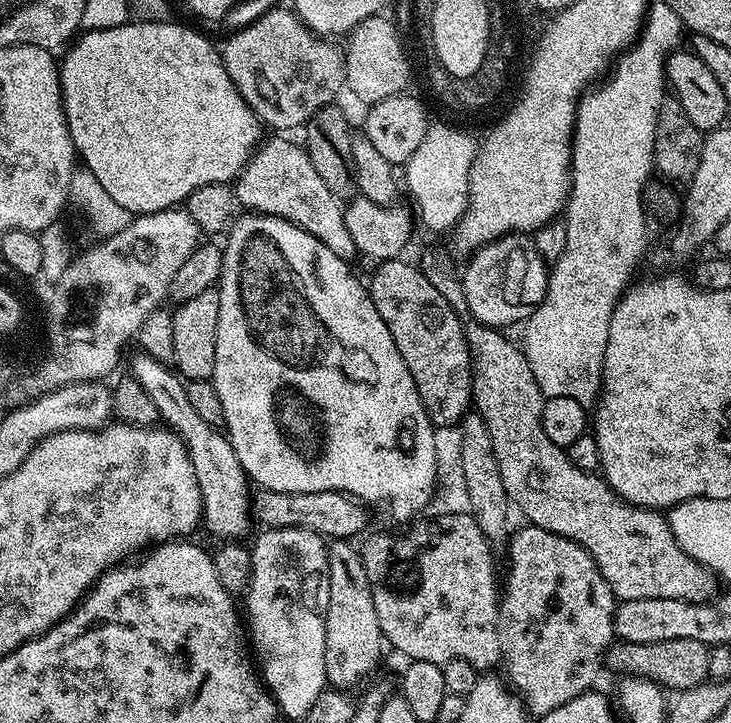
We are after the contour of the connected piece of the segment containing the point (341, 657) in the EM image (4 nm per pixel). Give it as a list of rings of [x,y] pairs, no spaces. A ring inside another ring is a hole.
[[[334,540],[328,544],[328,561],[330,562],[330,606],[326,610],[326,678],[331,687],[352,690],[376,668],[380,660],[380,647],[386,641],[378,626],[378,613],[374,610],[374,600],[370,582],[366,578],[364,563],[355,543],[346,540]]]

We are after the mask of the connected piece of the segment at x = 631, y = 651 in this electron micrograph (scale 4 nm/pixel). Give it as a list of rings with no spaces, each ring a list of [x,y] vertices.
[[[670,638],[668,642],[630,642],[620,640],[613,643],[606,653],[606,668],[617,674],[640,676],[673,693],[685,692],[709,679],[710,648],[694,638]]]

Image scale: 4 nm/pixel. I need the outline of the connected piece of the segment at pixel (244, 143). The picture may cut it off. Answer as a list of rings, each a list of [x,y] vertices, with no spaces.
[[[129,22],[106,30],[81,31],[64,52],[69,51],[65,54],[64,60],[62,56],[58,64],[64,113],[77,157],[82,161],[83,167],[88,168],[90,174],[94,174],[94,178],[98,178],[98,182],[102,182],[106,194],[110,194],[110,198],[114,198],[114,202],[118,202],[118,206],[126,206],[126,210],[133,214],[164,212],[167,208],[183,205],[188,196],[194,194],[194,190],[198,190],[198,186],[210,186],[210,182],[226,184],[235,181],[262,140],[262,135],[260,136],[261,122],[254,114],[254,110],[250,110],[250,106],[242,98],[242,94],[238,94],[217,45],[215,48],[202,33],[195,32],[194,29],[187,28],[184,24],[174,23]]]

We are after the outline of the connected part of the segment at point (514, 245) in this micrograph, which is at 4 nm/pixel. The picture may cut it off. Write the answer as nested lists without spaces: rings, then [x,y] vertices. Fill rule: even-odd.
[[[513,234],[503,236],[500,240],[491,240],[481,248],[471,253],[468,269],[462,272],[462,283],[468,306],[467,315],[475,323],[485,324],[491,328],[507,329],[507,324],[519,325],[527,320],[529,314],[539,306],[548,289],[549,265],[538,254],[532,245],[532,236],[528,234]]]

